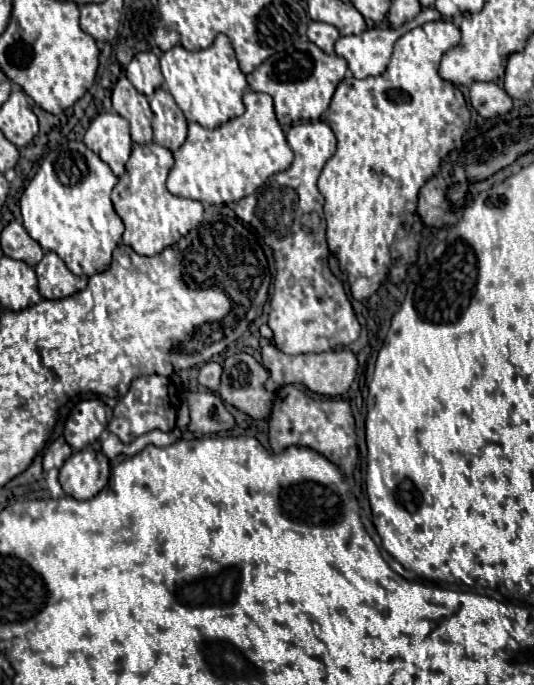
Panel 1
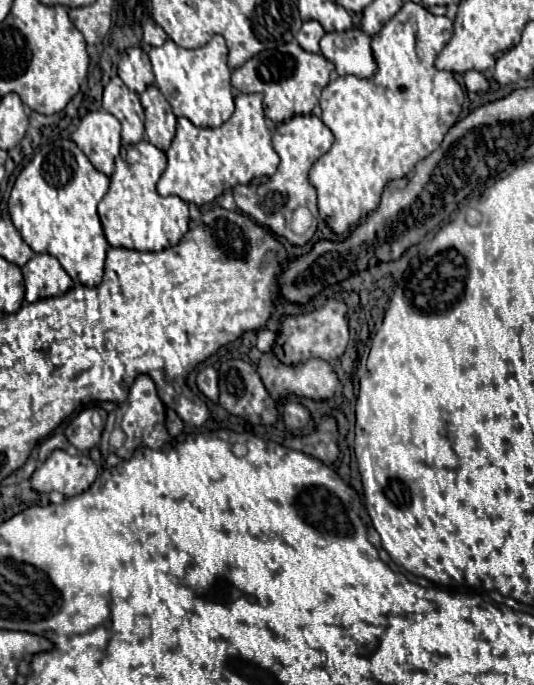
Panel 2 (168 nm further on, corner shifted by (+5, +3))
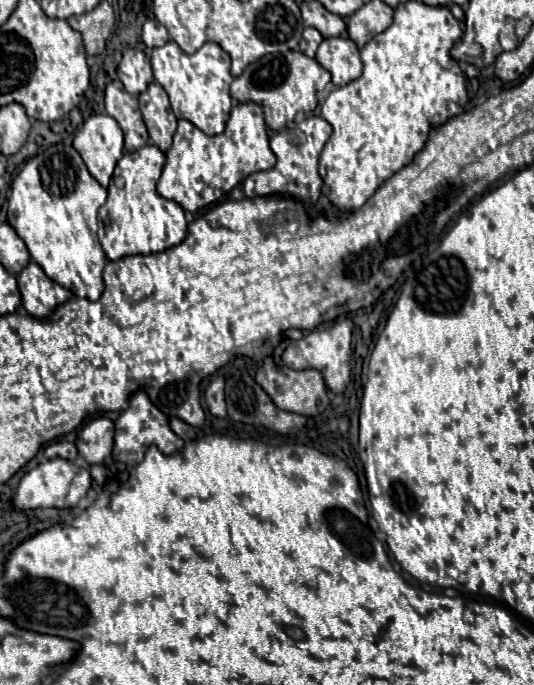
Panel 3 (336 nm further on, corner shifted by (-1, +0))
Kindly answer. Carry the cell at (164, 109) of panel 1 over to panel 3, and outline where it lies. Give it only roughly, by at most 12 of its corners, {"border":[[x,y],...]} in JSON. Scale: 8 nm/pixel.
{"border":[[158,82],[138,96],[150,140],[166,152],[176,132],[168,94]]}

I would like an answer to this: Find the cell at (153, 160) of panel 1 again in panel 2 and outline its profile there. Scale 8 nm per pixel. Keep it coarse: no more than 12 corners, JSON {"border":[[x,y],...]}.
{"border":[[121,148],[100,221],[112,247],[162,251],[188,231],[188,203],[162,197],[166,155]]}

